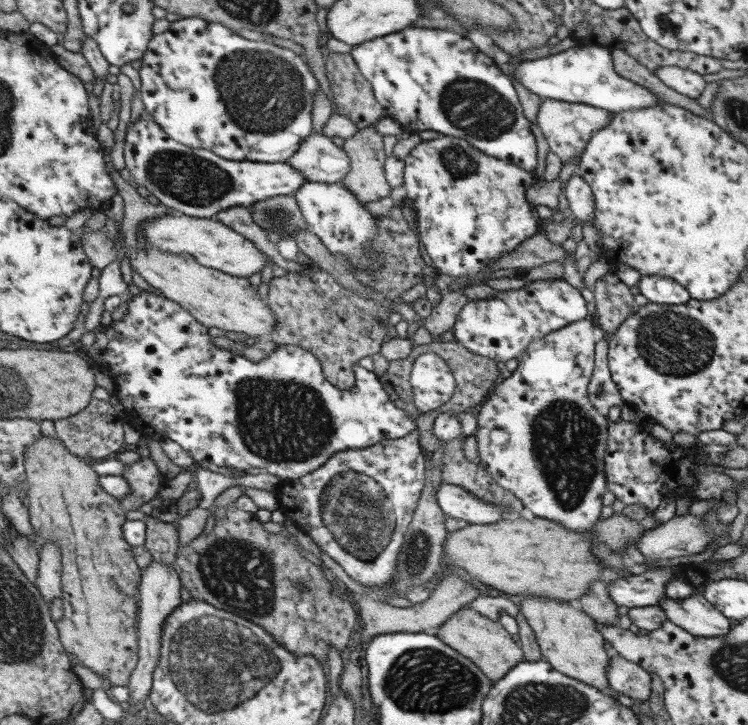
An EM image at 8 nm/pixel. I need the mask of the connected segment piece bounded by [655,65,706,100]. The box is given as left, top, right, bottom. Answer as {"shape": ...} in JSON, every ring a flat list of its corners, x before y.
{"shape":[[684,65,678,67,662,67,655,74,658,75,658,78,666,86,694,100,706,88,706,81,704,81,702,75,686,69]]}

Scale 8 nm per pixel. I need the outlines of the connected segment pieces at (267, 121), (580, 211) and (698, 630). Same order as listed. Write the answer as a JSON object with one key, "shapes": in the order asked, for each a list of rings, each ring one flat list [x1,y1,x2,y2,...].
{"shapes":[[[197,17,181,18,172,22,167,31,155,34,148,43,148,48,141,58,142,65,139,69,141,78,141,99,145,112,150,113,156,123,163,128,171,139,185,144,187,147,203,148,202,150,214,151,214,155,224,160,250,161,256,163,287,163,298,152,300,143,311,133,313,128,313,100,318,90,319,81,313,75,309,65,290,49,267,41,252,41,238,35,222,24,213,21,204,21]],[[574,173,565,185,564,192,569,202,570,214,583,226,590,225,595,211,591,186,580,175]],[[697,591,685,599,671,599,664,595,659,606,666,613,668,621,694,637,726,636,732,626,729,618]]]}

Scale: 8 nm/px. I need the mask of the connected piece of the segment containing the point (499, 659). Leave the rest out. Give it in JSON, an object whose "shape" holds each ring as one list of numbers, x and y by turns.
{"shape":[[467,605,440,626,436,636,462,656,469,658,492,682,500,680,524,658,521,646,514,642,512,635,502,627,499,620,490,620,473,608,467,608]]}

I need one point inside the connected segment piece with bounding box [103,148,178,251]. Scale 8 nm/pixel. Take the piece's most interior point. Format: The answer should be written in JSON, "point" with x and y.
{"point":[137,209]}

